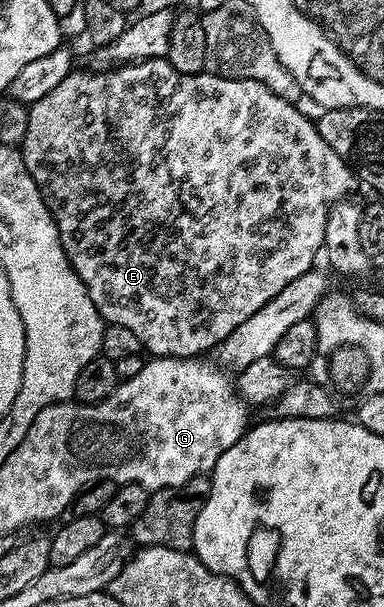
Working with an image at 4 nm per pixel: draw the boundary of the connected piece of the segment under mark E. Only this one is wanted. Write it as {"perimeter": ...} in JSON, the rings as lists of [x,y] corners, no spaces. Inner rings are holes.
{"perimeter":[[[151,57],[148,61],[137,61],[130,65],[120,65],[106,71],[90,72],[70,72],[66,79],[59,83],[57,87],[54,87],[43,98],[37,99],[36,102],[29,105],[27,110],[29,127],[25,131],[25,139],[21,146],[25,167],[29,171],[29,175],[33,175],[33,183],[37,183],[37,187],[43,196],[43,202],[47,205],[49,212],[57,223],[57,231],[59,232],[59,239],[65,255],[71,261],[71,266],[77,271],[79,278],[85,283],[85,287],[89,291],[89,299],[93,299],[93,303],[103,317],[104,322],[120,325],[121,327],[129,327],[129,331],[133,331],[133,335],[137,335],[140,346],[144,350],[148,349],[148,354],[157,357],[198,357],[206,354],[206,349],[214,350],[226,337],[233,335],[233,331],[237,327],[241,327],[241,323],[245,323],[245,319],[249,319],[249,315],[257,315],[257,311],[261,311],[261,307],[265,307],[265,303],[269,303],[269,299],[273,299],[273,295],[277,295],[277,291],[289,287],[289,283],[293,283],[293,279],[305,275],[313,268],[316,264],[315,256],[318,253],[320,256],[323,249],[325,223],[327,222],[329,211],[338,201],[344,200],[350,194],[347,192],[354,185],[357,185],[355,173],[343,162],[341,155],[337,155],[337,151],[333,151],[333,147],[329,147],[329,143],[325,143],[325,139],[321,139],[314,120],[310,116],[307,118],[298,109],[300,107],[298,104],[281,99],[281,95],[273,95],[273,91],[269,91],[269,87],[265,87],[265,83],[257,83],[253,79],[237,79],[234,81],[228,77],[220,77],[210,71],[182,73],[174,69],[170,61],[162,57]]]}

